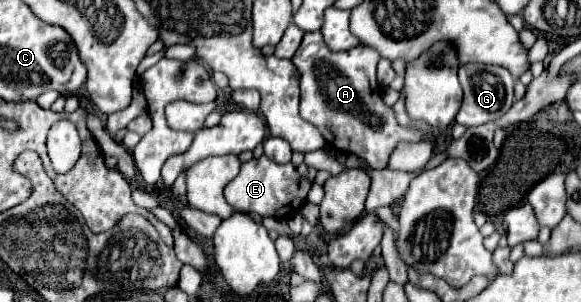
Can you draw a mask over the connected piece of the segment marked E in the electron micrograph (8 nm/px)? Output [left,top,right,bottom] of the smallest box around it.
[226,156,310,218]

